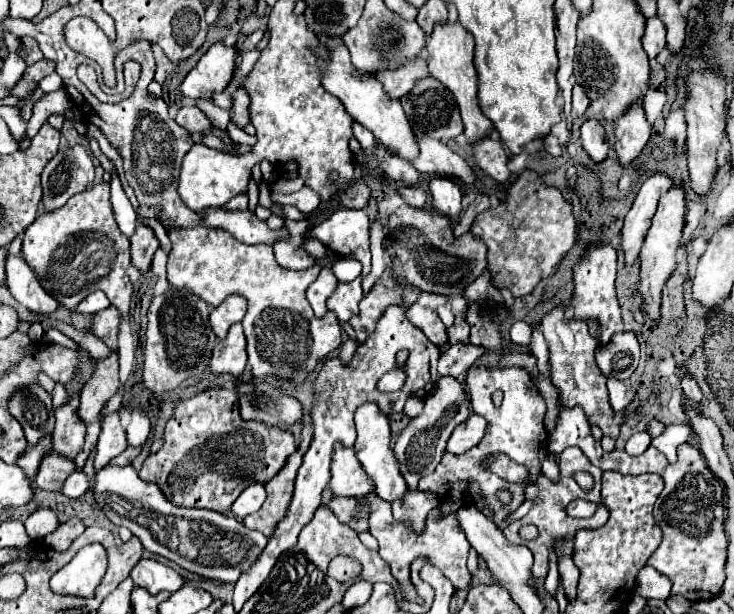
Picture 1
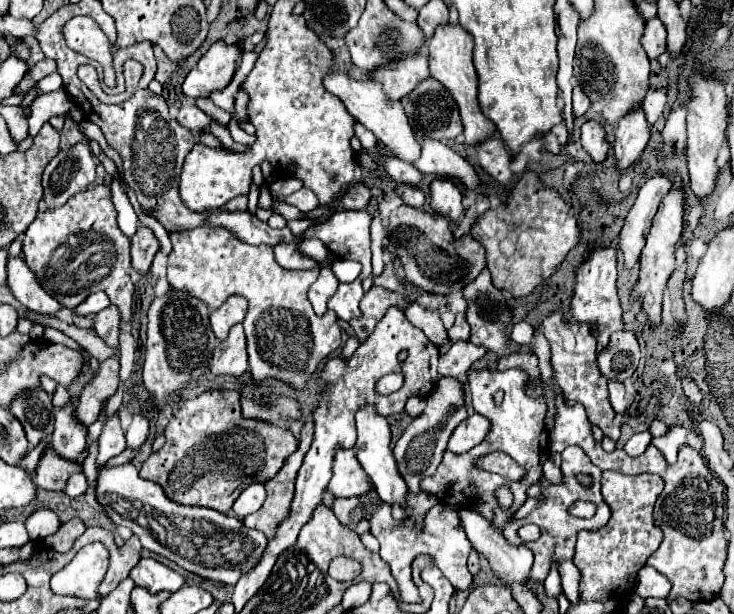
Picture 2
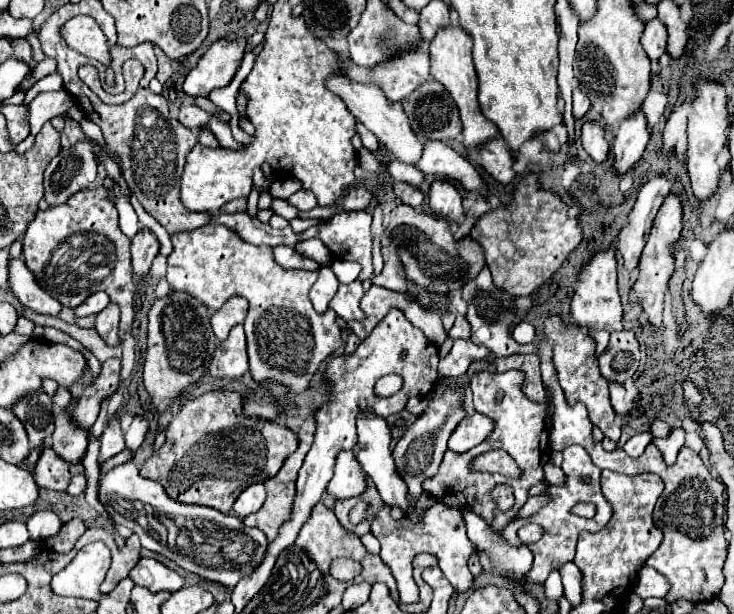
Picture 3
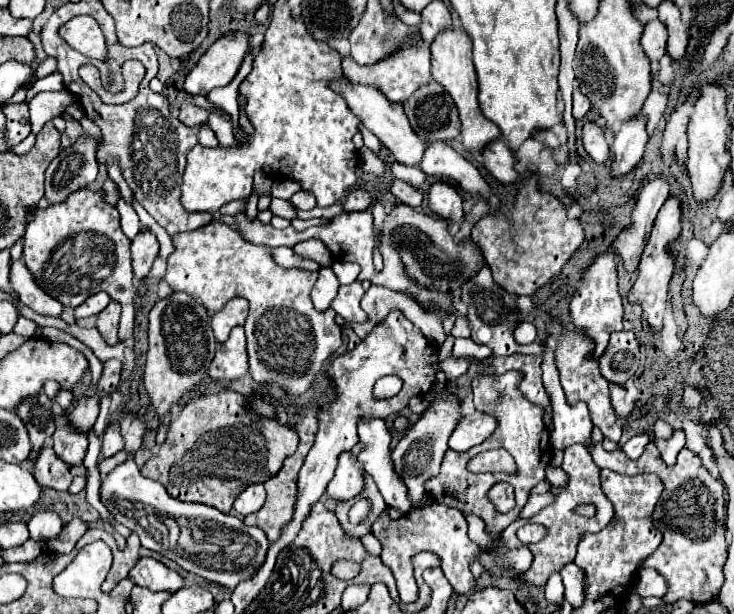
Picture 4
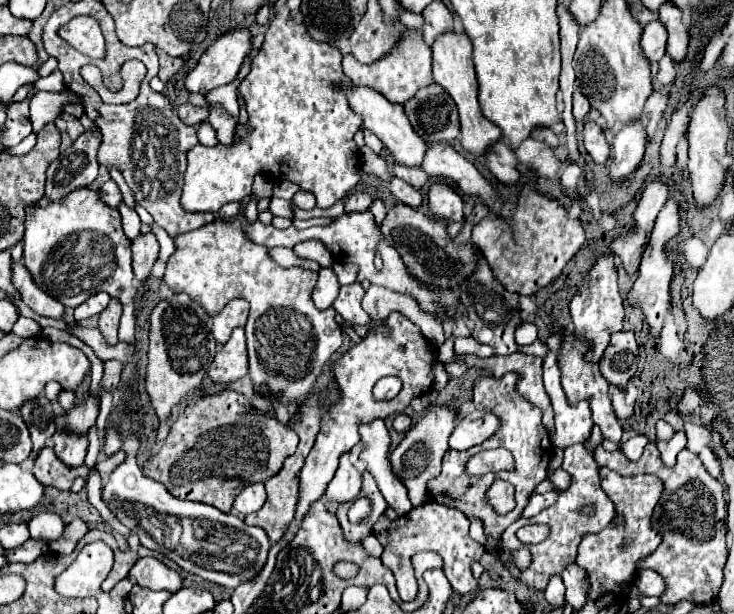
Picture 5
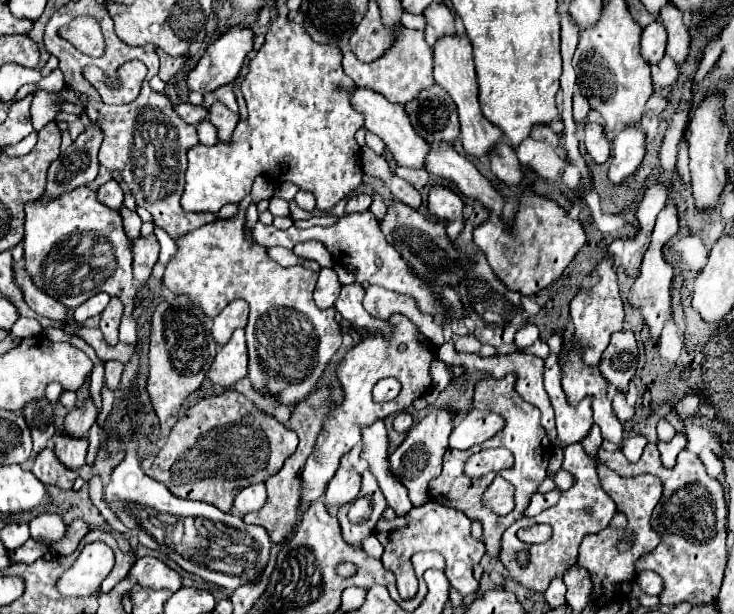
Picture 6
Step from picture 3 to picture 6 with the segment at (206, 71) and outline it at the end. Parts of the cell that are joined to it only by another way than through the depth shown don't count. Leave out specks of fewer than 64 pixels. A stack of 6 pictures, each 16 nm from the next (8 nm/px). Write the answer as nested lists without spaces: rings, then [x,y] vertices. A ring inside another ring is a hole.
[[[236,24],[232,28],[228,28],[226,34],[222,34],[216,42],[212,42],[204,56],[200,58],[198,66],[188,74],[188,88],[190,90],[196,90],[196,92],[212,92],[224,84],[230,84],[236,80],[236,76],[240,74],[242,66],[244,66],[244,60],[246,56],[252,52],[252,46],[254,46],[254,32],[250,26],[244,26],[244,24]]]

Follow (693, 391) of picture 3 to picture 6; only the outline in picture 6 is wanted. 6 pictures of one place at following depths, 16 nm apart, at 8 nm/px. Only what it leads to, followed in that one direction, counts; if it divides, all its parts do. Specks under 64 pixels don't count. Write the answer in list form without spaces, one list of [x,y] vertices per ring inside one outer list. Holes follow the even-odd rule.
[[[688,392],[688,394],[676,404],[676,408],[674,408],[676,416],[678,416],[680,420],[686,420],[686,418],[694,416],[696,410],[698,410],[698,402],[700,402],[700,398],[698,398],[694,392]]]

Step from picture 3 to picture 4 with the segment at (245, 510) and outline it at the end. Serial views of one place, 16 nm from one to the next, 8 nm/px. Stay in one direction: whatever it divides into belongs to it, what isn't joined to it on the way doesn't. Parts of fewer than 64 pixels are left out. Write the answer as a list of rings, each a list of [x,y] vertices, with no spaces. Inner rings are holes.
[[[252,484],[252,486],[248,486],[248,488],[234,500],[234,510],[236,510],[240,516],[246,516],[246,514],[258,512],[258,510],[262,508],[264,500],[266,500],[264,484]]]

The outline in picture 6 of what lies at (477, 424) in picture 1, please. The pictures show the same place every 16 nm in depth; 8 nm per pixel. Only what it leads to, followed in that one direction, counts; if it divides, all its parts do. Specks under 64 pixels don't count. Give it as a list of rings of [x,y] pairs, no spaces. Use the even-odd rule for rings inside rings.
[[[472,410],[458,422],[458,426],[454,426],[450,434],[450,448],[466,450],[474,444],[482,444],[484,440],[496,436],[500,428],[504,428],[504,418],[500,414]]]

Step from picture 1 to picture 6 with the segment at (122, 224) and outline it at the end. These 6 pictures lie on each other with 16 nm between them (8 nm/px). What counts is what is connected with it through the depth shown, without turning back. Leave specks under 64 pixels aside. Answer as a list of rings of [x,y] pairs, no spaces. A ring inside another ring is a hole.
[[[128,208],[120,210],[122,214],[122,224],[124,224],[124,232],[128,234],[130,240],[136,240],[140,236],[140,228],[142,228],[142,220],[136,212],[130,212]]]

